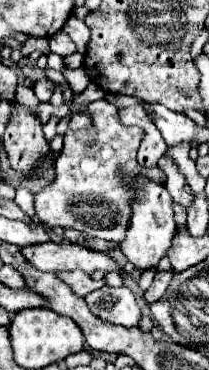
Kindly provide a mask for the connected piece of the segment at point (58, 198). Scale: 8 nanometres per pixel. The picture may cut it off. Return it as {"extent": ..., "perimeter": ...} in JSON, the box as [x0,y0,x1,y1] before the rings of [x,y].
{"extent":[36,99,166,243],"perimeter":[[[100,99],[90,103],[90,117],[94,121],[92,129],[82,129],[82,131],[72,131],[64,135],[64,149],[58,155],[54,163],[54,181],[44,187],[40,193],[36,193],[36,217],[50,227],[70,227],[86,237],[98,237],[104,241],[114,241],[120,243],[122,237],[126,237],[126,229],[130,227],[130,205],[134,203],[134,193],[138,189],[138,183],[126,183],[124,175],[144,175],[150,181],[156,181],[164,185],[166,173],[160,167],[142,167],[136,159],[140,141],[144,139],[144,129],[140,127],[124,127],[118,121],[118,109],[110,105],[108,101]]]}

